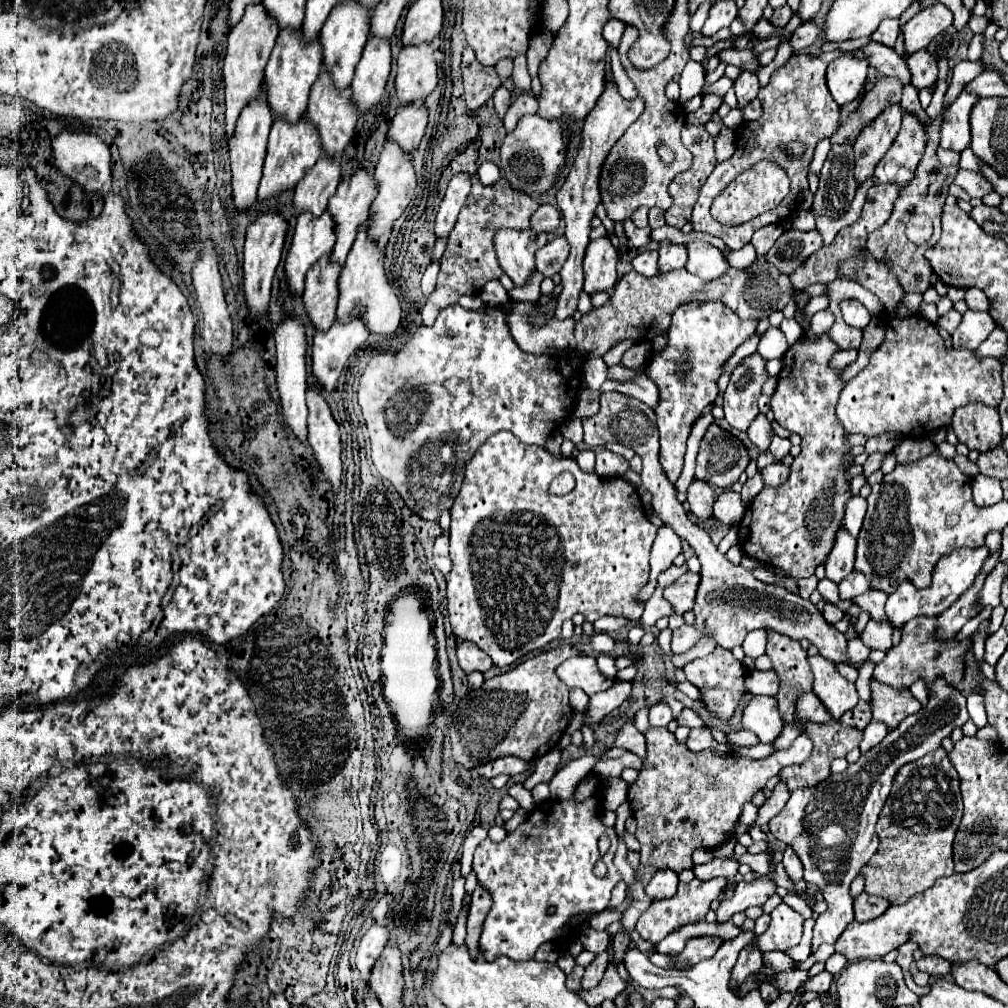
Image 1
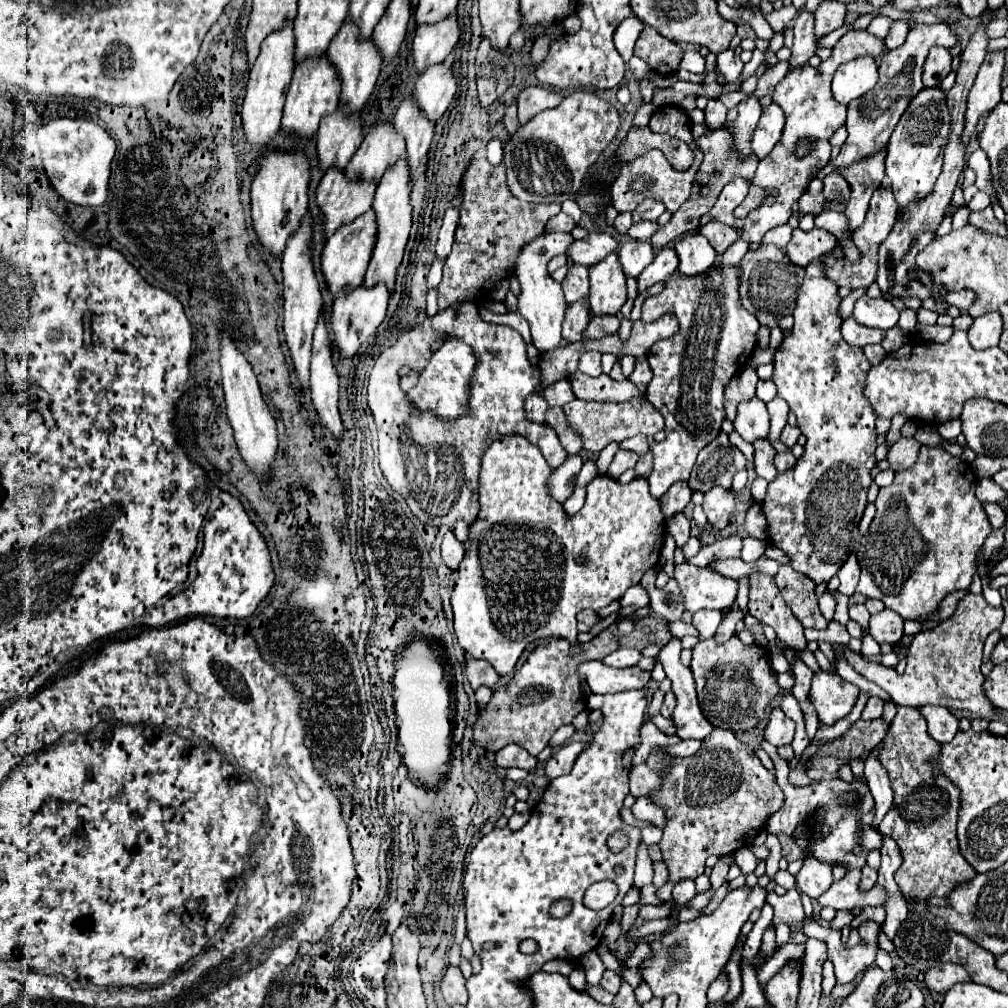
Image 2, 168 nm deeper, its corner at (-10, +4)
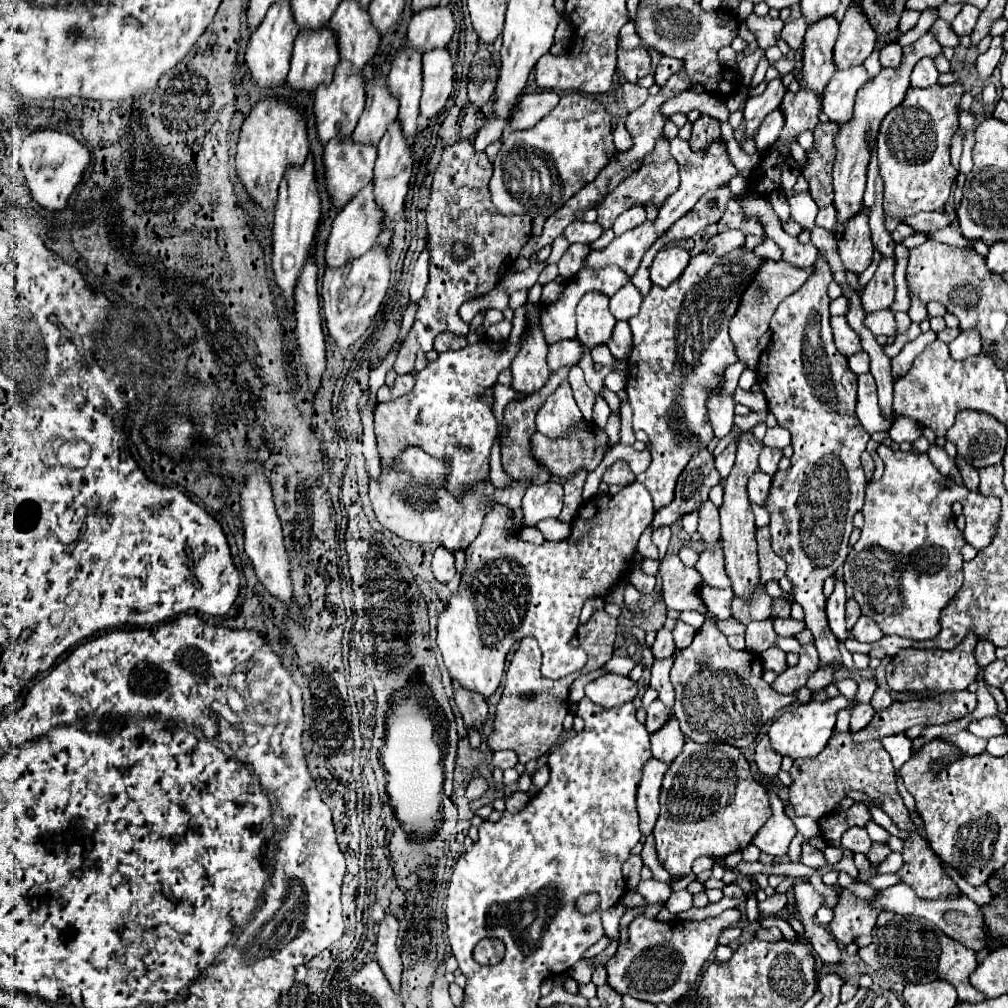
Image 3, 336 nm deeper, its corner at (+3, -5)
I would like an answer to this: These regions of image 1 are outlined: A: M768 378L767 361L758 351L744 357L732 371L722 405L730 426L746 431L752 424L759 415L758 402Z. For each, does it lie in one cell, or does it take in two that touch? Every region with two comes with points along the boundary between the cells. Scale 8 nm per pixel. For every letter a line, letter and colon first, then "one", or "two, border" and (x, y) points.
A: one

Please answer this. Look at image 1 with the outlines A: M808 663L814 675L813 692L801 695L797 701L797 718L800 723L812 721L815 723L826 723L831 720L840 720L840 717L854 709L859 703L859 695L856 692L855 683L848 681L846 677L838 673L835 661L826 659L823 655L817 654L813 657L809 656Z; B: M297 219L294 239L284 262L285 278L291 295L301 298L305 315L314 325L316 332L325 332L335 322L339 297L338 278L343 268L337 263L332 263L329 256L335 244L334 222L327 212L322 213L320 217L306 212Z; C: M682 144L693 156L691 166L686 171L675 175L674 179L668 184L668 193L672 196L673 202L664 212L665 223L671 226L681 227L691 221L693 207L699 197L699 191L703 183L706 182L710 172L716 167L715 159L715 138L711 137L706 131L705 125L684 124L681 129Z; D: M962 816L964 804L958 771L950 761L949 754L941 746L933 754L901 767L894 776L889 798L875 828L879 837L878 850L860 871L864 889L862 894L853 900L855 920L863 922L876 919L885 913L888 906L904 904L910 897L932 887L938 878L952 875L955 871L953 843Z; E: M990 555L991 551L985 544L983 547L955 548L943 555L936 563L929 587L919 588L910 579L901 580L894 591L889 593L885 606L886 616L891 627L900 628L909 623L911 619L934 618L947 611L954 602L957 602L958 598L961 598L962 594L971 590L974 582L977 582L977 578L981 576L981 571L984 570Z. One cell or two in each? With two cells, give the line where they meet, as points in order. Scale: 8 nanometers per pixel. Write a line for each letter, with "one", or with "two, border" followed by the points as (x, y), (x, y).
A: two, border (813, 692), (826, 707), (832, 719)
B: two, border (328, 256), (326, 254), (322, 256), (307, 271), (301, 297)
C: one
D: two, border (863, 892), (882, 897), (889, 905)
E: one

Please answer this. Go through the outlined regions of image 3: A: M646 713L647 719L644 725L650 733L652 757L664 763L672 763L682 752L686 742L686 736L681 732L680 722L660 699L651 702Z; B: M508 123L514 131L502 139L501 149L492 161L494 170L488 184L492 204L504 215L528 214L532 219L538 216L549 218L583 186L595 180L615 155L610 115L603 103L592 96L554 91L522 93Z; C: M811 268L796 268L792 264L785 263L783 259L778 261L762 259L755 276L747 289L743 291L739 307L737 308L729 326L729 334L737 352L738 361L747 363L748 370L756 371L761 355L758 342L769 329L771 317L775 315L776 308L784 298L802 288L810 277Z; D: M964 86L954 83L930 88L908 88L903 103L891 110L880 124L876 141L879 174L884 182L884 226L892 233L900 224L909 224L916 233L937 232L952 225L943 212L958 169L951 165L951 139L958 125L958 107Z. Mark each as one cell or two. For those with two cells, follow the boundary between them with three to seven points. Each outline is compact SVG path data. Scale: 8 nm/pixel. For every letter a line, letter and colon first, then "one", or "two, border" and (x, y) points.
A: two, border (670, 712), (667, 721), (657, 730), (650, 733)
B: two, border (560, 94), (556, 104), (532, 127), (514, 131)
C: one
D: two, border (942, 211), (918, 211), (913, 215), (906, 216), (903, 219), (904, 222)

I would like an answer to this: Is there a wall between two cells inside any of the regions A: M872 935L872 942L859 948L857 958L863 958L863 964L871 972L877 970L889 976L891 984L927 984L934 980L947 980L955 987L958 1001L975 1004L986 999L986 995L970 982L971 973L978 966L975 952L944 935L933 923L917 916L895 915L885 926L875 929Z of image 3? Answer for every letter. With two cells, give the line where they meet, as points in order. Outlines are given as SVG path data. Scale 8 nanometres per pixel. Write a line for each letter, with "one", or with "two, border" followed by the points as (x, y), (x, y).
A: one

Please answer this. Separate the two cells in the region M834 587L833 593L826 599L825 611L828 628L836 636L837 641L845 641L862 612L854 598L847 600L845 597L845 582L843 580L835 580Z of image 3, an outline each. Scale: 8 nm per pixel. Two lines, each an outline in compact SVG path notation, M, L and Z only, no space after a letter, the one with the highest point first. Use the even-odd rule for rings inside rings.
M835 580L835 589L826 599L826 615L828 628L836 636L837 641L845 641L848 637L848 628L846 628L846 603L845 582Z
M850 599L846 603L846 628L848 631L853 629L857 620L859 620L862 615L860 607L857 605L857 601L855 599Z

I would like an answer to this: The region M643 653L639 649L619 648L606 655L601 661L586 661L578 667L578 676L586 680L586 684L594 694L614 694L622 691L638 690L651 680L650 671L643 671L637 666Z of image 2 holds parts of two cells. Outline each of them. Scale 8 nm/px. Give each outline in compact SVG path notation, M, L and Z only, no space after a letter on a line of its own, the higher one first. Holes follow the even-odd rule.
M619 648L601 659L602 663L615 668L627 668L637 666L643 653L639 649Z
M586 661L578 667L578 676L586 680L586 684L594 694L614 694L622 691L638 690L645 687L651 680L650 671L643 671L640 667L615 668L609 667L601 661Z

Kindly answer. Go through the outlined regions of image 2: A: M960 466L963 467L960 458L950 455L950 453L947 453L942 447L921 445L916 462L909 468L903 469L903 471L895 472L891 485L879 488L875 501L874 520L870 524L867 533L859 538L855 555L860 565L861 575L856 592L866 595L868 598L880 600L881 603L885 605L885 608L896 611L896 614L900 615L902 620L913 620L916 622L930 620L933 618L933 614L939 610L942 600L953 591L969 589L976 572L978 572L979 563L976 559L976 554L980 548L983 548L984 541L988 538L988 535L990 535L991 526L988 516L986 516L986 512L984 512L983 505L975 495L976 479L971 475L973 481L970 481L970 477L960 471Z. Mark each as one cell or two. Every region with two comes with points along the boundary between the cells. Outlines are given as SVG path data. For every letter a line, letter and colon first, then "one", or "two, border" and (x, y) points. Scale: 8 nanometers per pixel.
A: one

